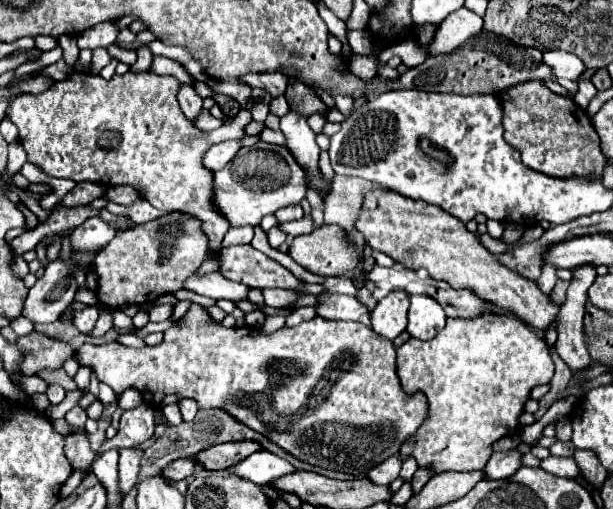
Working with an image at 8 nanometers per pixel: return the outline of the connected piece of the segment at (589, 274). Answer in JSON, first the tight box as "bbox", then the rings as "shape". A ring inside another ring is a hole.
{"bbox":[556,266,596,374],"shape":[[[582,266],[574,270],[574,278],[568,288],[568,300],[560,306],[558,314],[558,340],[556,352],[568,364],[572,374],[588,368],[592,358],[586,350],[584,336],[584,304],[588,300],[586,290],[596,278],[596,268]]]}

